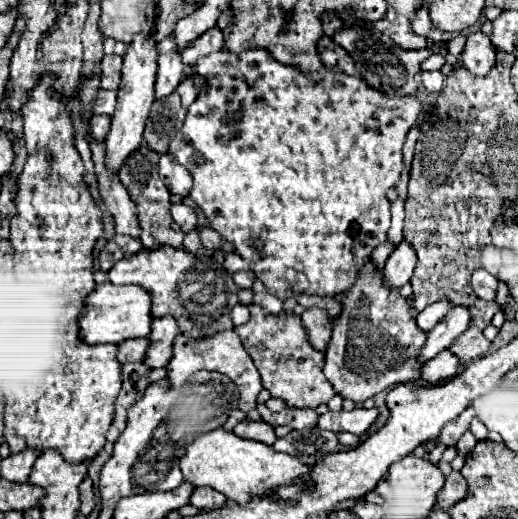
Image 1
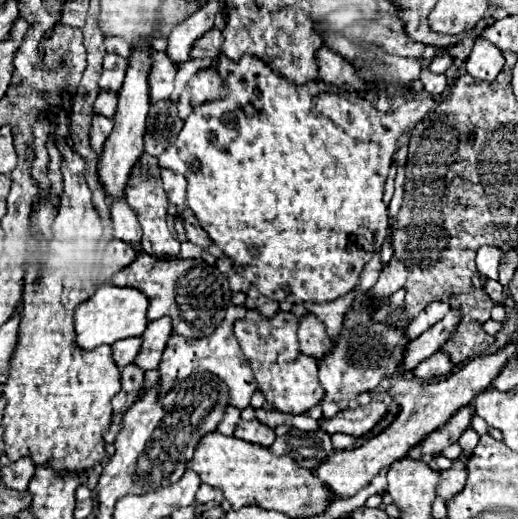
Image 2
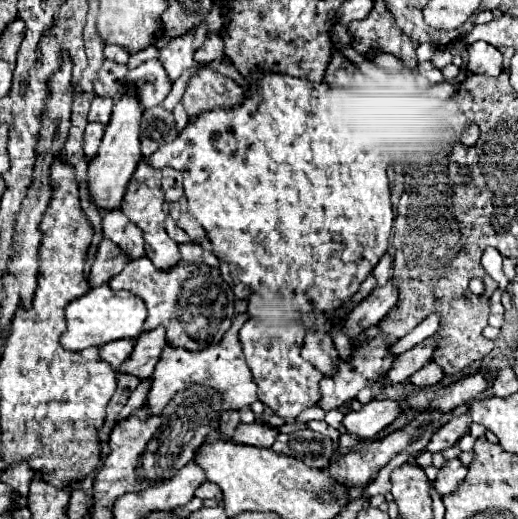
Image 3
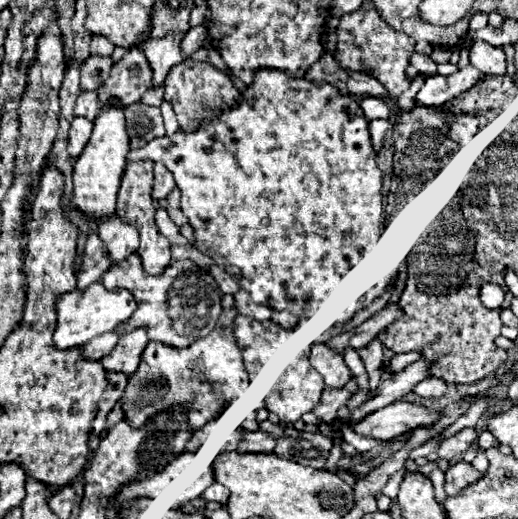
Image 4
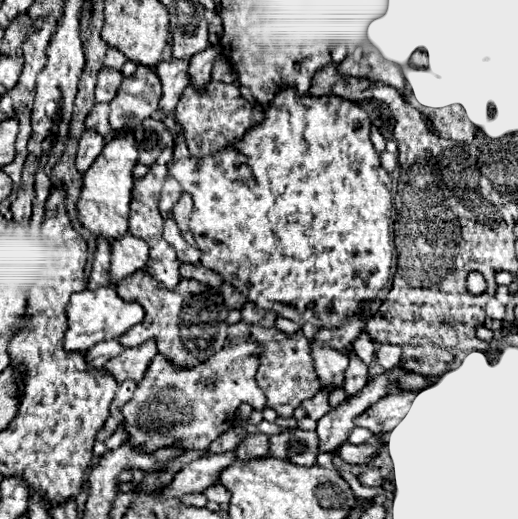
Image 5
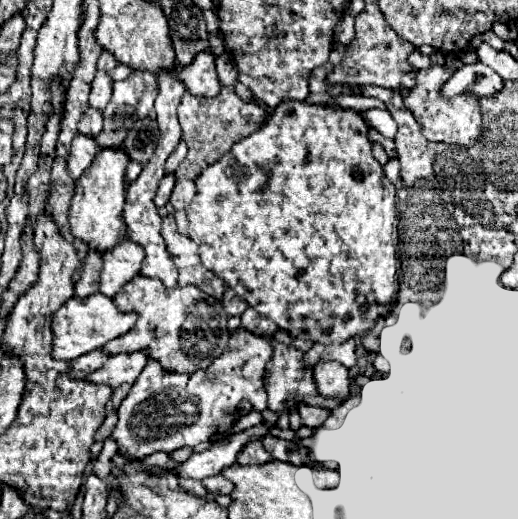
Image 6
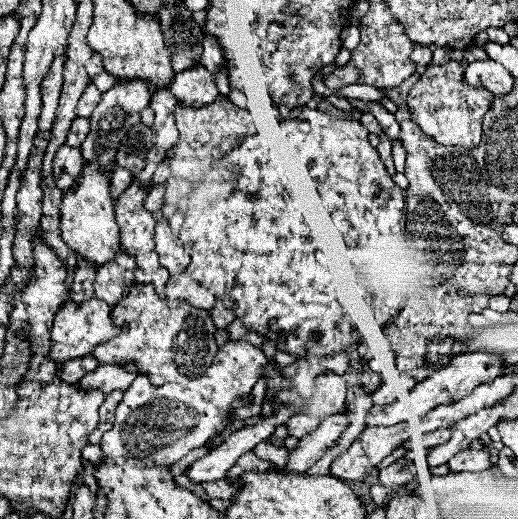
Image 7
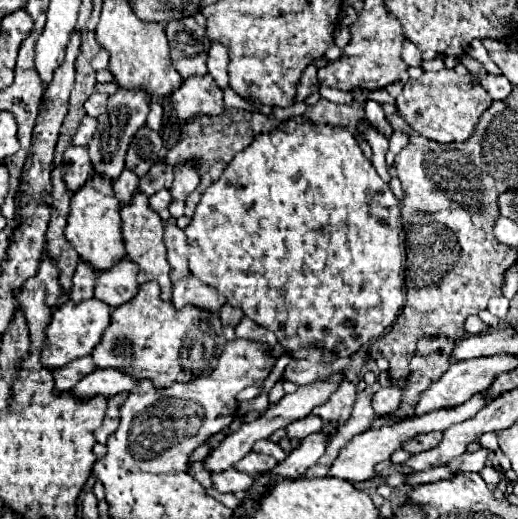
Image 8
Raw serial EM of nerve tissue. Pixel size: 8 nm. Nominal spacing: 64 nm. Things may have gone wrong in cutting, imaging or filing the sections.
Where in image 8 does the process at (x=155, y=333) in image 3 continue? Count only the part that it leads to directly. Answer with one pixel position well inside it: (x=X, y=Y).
(x=103, y=382)

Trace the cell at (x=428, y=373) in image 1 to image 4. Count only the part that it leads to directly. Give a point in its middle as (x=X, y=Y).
(x=430, y=388)

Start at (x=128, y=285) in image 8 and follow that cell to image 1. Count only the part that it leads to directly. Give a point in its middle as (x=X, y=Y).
(x=117, y=199)

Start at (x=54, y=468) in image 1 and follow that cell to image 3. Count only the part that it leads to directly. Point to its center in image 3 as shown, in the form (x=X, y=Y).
(x=48, y=505)

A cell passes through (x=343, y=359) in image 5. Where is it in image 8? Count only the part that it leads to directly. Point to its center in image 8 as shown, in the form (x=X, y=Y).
(x=336, y=412)

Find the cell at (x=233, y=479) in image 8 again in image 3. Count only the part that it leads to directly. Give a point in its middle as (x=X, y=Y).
(x=208, y=491)

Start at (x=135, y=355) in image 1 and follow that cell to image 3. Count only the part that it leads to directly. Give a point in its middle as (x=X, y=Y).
(x=115, y=354)

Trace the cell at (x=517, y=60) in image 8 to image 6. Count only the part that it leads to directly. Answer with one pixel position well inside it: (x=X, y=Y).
(x=501, y=61)

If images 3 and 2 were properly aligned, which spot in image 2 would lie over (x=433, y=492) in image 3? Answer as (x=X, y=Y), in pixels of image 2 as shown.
(x=434, y=490)

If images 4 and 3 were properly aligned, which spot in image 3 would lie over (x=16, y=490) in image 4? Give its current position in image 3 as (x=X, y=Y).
(x=23, y=496)

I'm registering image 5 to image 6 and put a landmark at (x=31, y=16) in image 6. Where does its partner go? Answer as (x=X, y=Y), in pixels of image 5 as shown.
(x=38, y=13)

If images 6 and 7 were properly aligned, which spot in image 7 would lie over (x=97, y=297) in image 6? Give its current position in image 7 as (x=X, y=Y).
(x=95, y=298)

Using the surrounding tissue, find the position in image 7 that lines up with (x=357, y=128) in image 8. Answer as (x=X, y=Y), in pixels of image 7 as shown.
(x=364, y=128)

